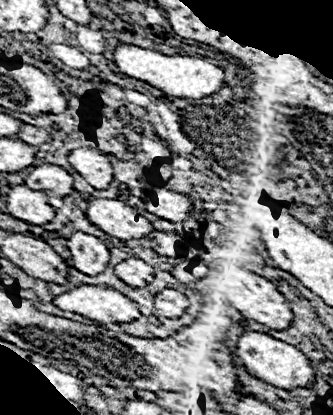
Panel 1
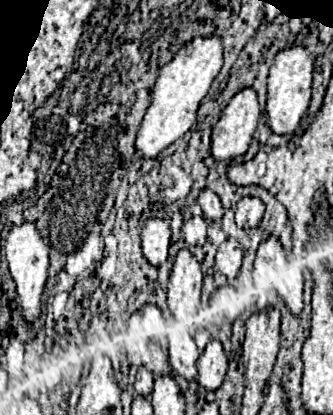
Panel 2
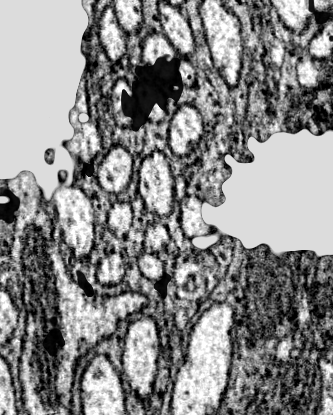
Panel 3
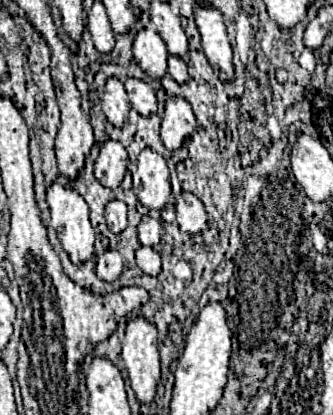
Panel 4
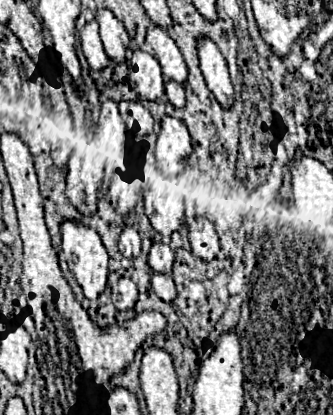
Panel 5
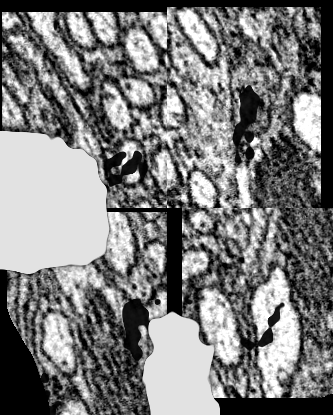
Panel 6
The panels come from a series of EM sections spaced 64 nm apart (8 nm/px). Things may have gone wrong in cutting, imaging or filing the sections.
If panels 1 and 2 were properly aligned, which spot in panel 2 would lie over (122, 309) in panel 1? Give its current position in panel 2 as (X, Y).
(269, 263)

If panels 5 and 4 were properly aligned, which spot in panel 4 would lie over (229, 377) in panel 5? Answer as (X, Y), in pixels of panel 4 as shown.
(212, 356)

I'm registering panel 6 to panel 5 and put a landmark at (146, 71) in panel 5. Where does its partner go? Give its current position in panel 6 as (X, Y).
(136, 41)

